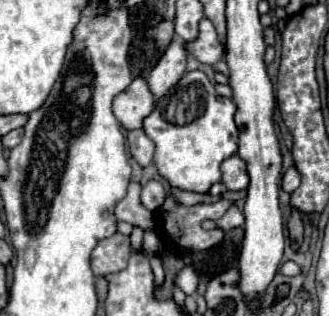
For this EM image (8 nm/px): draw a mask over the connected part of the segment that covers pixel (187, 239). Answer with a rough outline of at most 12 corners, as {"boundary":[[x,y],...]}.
{"boundary":[[168,196],[158,210],[176,250],[208,250],[222,230],[202,220],[220,218],[232,202],[182,206]]}

